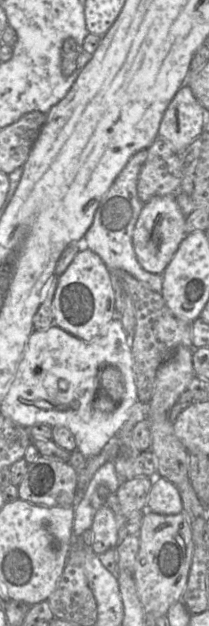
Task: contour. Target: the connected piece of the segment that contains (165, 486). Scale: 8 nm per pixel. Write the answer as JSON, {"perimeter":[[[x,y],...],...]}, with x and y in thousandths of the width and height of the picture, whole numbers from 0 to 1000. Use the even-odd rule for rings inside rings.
{"perimeter":[[[746,760],[727,770],[699,813],[775,823],[833,823],[876,816],[847,778],[809,767]]]}

